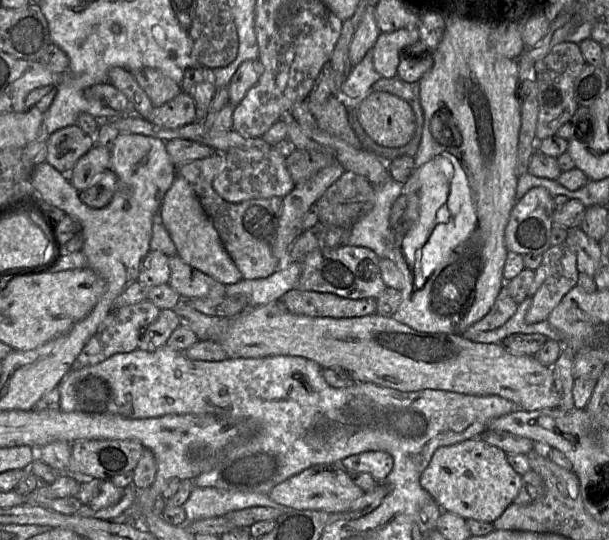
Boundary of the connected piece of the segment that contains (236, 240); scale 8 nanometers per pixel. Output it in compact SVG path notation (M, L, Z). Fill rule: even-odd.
M224 154L194 160L176 167L176 176L186 179L193 188L203 210L212 221L224 248L242 274L242 279L262 279L279 270L279 261L273 256L278 235L282 198L271 197L231 203L222 199L213 187L214 178L223 167Z

